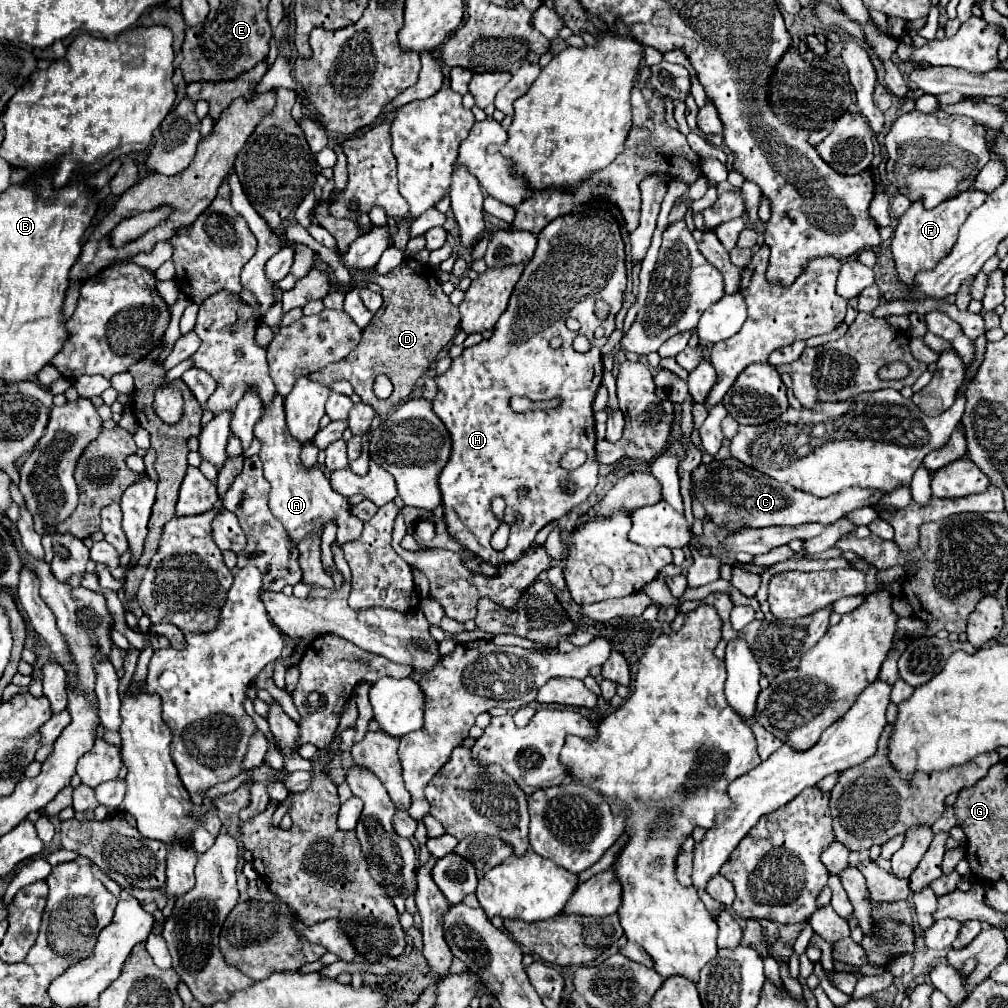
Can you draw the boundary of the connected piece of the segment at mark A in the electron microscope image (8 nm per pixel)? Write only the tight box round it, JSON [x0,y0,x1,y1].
[255,394,363,544]

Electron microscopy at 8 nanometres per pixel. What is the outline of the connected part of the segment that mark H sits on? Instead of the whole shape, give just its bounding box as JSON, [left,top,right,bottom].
[433,208,627,566]

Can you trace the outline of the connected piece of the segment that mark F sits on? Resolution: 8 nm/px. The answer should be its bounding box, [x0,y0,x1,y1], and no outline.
[891,190,987,286]

